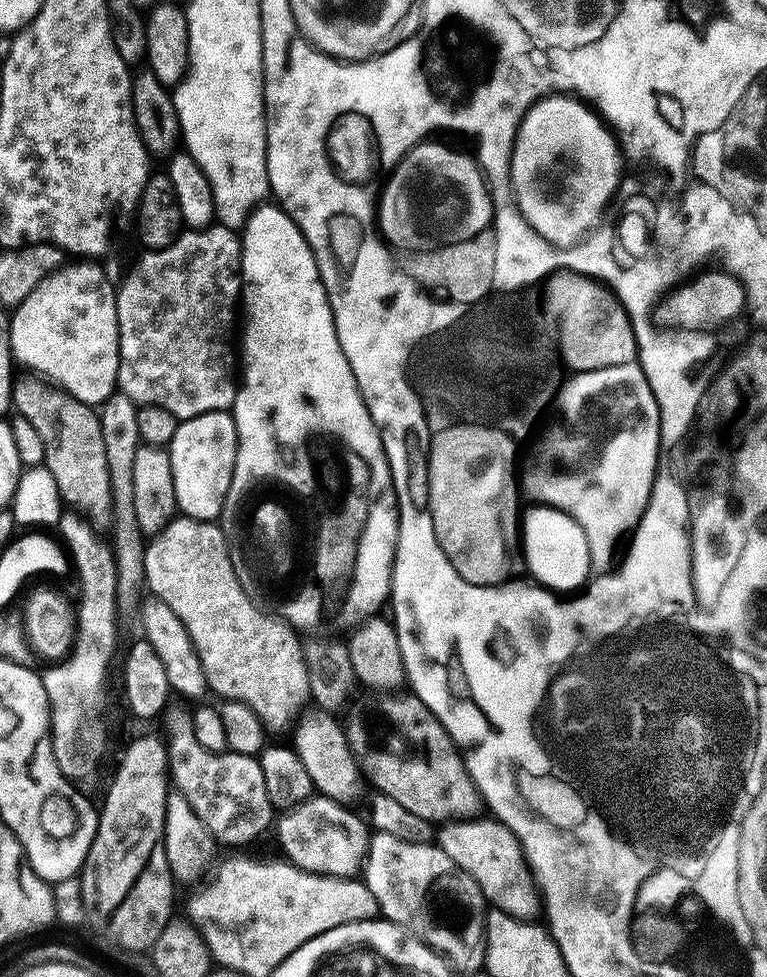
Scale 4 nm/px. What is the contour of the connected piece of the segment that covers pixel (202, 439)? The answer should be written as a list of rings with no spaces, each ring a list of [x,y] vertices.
[[[231,411],[207,412],[176,425],[176,433],[168,448],[168,457],[174,470],[174,494],[177,509],[194,520],[215,521],[220,511],[225,511],[230,482],[236,465],[236,422]]]

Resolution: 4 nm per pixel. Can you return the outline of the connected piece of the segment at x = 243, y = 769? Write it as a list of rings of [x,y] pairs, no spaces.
[[[173,703],[163,713],[163,720],[168,722],[168,770],[170,780],[177,789],[188,797],[192,809],[202,818],[202,826],[211,834],[213,841],[224,844],[248,844],[256,840],[264,831],[271,829],[274,824],[274,809],[266,794],[266,778],[262,778],[262,766],[254,756],[238,756],[235,754],[217,754],[206,750],[194,734],[192,712],[184,709],[183,703]]]

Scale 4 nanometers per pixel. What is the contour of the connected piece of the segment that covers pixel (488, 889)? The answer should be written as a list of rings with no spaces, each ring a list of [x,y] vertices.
[[[457,818],[445,823],[438,832],[438,846],[449,858],[482,890],[485,901],[495,911],[505,912],[515,920],[531,921],[532,916],[541,911],[542,897],[537,889],[536,881],[532,879],[528,861],[520,849],[516,835],[495,818]]]

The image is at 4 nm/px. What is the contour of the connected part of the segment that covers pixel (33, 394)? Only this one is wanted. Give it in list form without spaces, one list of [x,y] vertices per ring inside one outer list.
[[[17,383],[12,389],[12,403],[15,411],[38,430],[44,447],[43,467],[50,470],[60,491],[61,501],[69,509],[85,508],[100,516],[113,507],[113,469],[106,460],[106,442],[102,442],[102,426],[95,407],[73,399],[67,393],[53,387],[39,388],[36,384]]]

